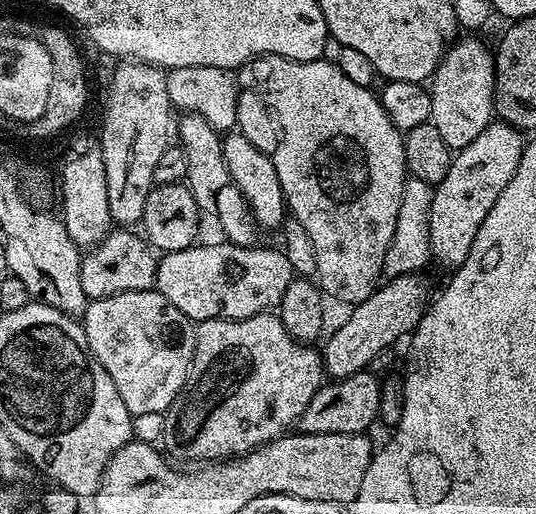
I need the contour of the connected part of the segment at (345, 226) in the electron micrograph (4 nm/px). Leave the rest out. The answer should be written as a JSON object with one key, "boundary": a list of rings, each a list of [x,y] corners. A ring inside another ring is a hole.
{"boundary":[[[263,54],[251,59],[250,62],[246,62],[235,74],[239,91],[237,95],[237,126],[245,132],[249,132],[249,129],[265,130],[268,126],[273,129],[273,134],[277,137],[273,142],[273,150],[271,149],[273,167],[279,176],[279,184],[285,193],[285,205],[288,213],[311,236],[312,247],[315,248],[316,263],[318,264],[316,281],[330,299],[333,297],[337,302],[356,304],[367,300],[367,296],[375,293],[379,283],[382,281],[381,274],[383,275],[385,270],[387,248],[391,244],[391,236],[395,236],[395,220],[399,216],[399,204],[403,200],[403,188],[407,177],[405,169],[405,139],[402,131],[397,130],[395,124],[391,124],[391,116],[387,116],[387,112],[383,112],[380,97],[374,91],[372,94],[363,83],[356,82],[351,75],[344,74],[336,66],[337,64],[333,60],[296,62],[290,58],[275,56],[274,54]]]}

